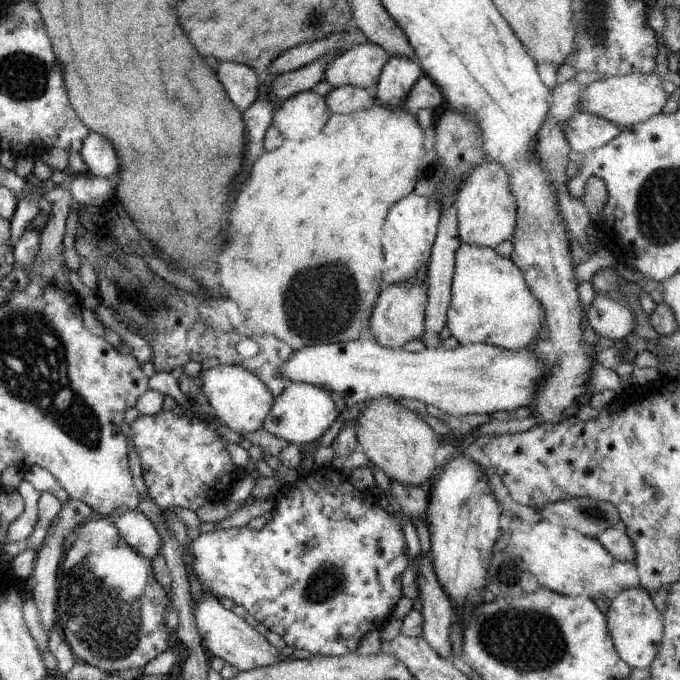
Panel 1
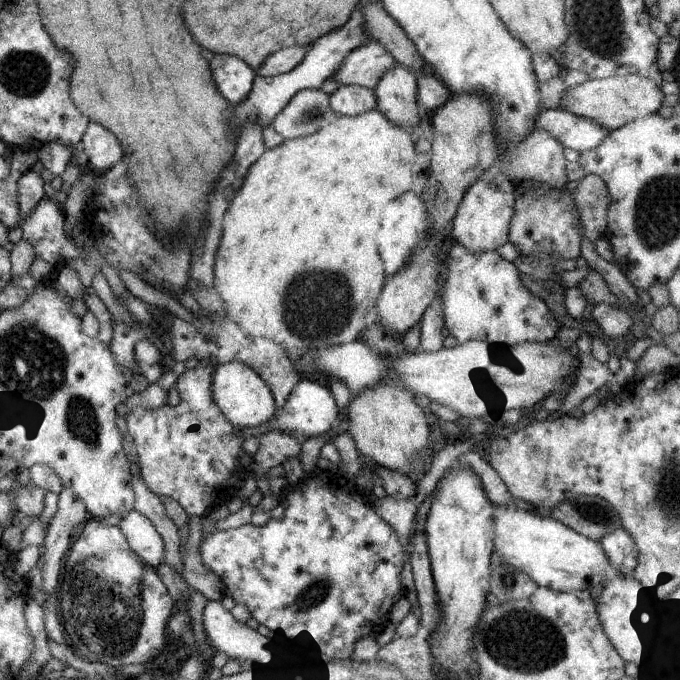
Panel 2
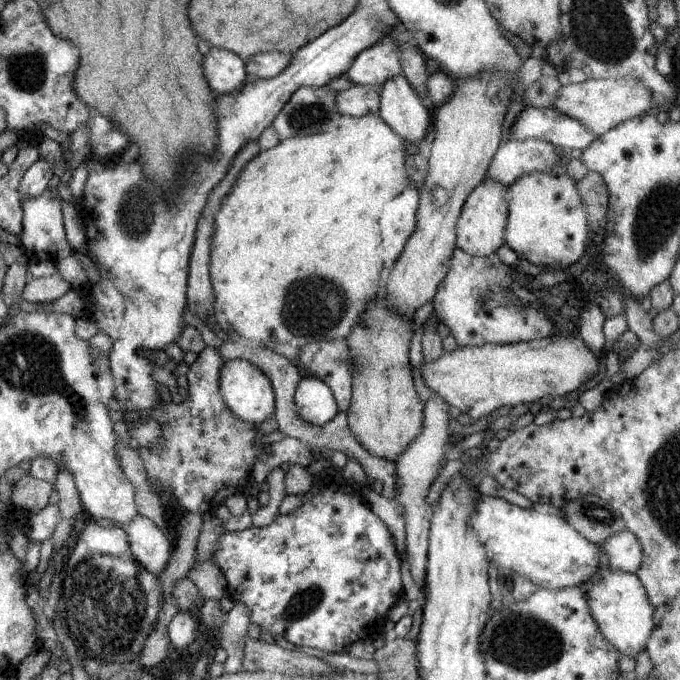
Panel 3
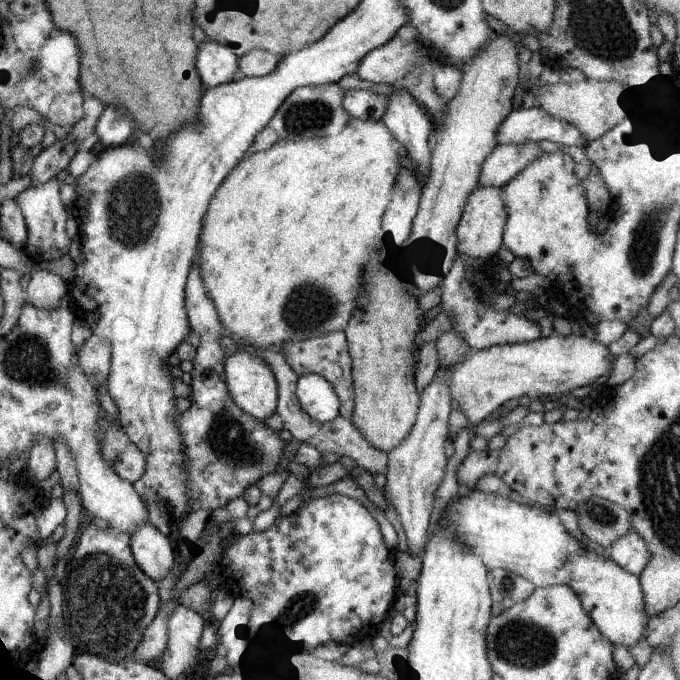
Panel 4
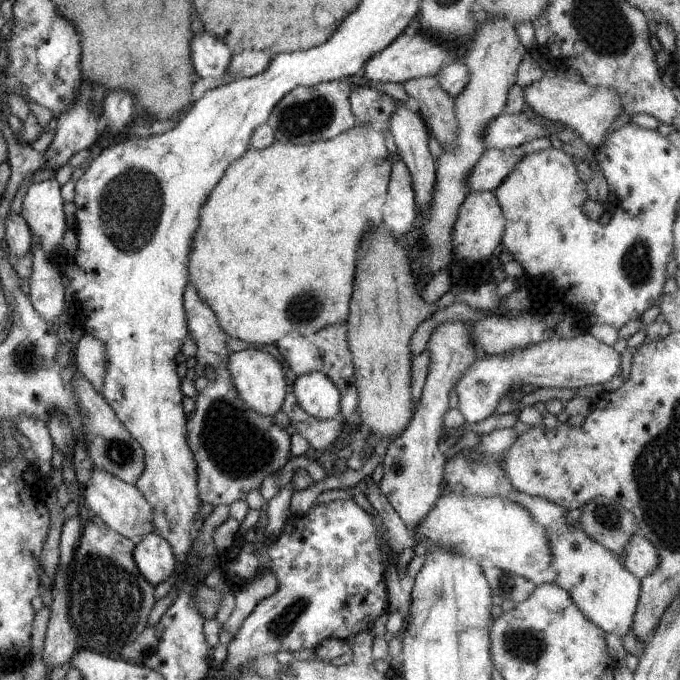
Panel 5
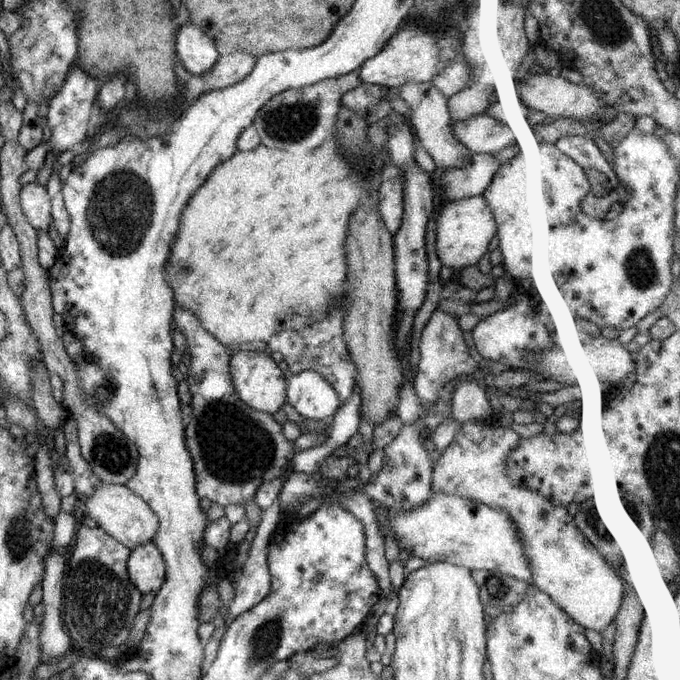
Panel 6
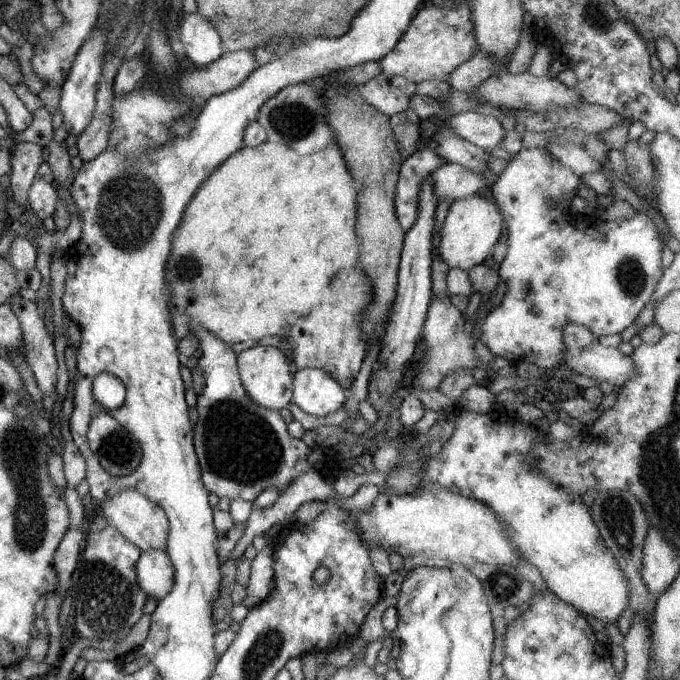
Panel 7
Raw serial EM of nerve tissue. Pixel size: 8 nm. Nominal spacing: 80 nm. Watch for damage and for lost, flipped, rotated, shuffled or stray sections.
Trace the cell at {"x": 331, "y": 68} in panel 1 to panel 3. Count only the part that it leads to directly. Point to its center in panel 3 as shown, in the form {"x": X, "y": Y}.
{"x": 373, "y": 67}

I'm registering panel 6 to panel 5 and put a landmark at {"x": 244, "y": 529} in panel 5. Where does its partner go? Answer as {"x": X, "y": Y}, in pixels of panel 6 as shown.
{"x": 237, "y": 531}

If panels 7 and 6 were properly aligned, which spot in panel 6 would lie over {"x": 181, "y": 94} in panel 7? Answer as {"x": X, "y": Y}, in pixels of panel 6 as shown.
{"x": 172, "y": 97}

